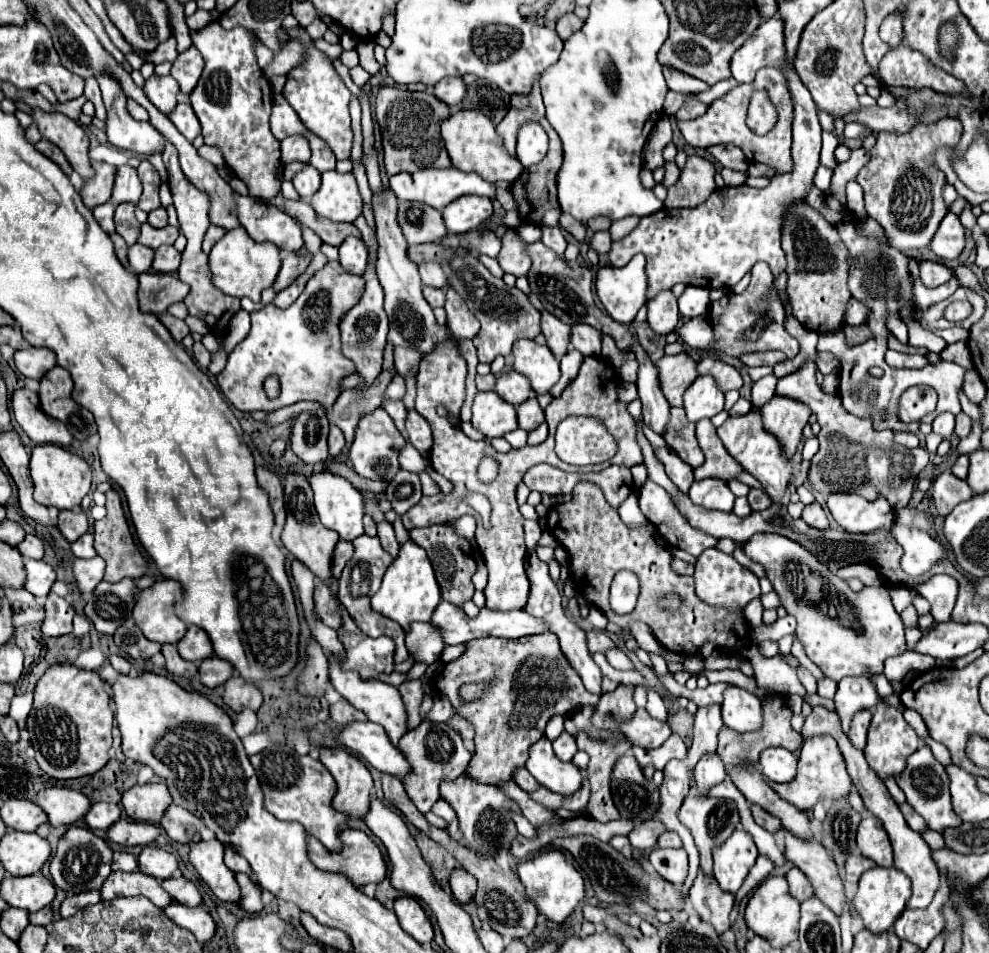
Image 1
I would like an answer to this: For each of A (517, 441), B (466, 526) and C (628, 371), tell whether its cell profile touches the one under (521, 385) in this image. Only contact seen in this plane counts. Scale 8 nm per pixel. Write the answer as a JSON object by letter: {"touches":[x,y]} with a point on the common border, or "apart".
{"A":"apart","B":"apart","C":"apart"}

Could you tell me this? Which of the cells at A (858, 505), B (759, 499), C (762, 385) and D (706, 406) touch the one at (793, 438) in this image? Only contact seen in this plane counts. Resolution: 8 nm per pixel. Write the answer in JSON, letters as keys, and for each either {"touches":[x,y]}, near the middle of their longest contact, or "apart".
{"A":"apart","B":"apart","C":{"touches":[767,401]},"D":"apart"}

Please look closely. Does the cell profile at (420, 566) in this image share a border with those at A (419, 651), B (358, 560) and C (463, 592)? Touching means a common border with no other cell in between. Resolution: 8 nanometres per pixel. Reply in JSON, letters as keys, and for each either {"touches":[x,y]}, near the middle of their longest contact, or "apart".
{"A":{"touches":[416,621]},"B":{"touches":[380,612]},"C":{"touches":[431,565]}}

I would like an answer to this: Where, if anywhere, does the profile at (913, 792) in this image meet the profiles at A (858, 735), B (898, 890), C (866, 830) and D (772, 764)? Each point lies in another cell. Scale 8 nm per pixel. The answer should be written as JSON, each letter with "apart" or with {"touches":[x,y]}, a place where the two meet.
{"A":"apart","B":"apart","C":"apart","D":"apart"}

